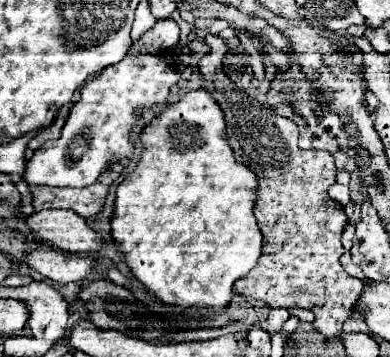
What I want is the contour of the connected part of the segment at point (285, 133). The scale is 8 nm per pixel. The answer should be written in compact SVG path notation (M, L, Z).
M204 60L198 62L198 70L204 78L204 90L212 94L212 98L218 102L218 106L224 112L226 120L226 138L232 146L236 162L248 166L258 176L258 188L256 188L256 204L254 204L254 216L262 232L264 248L262 256L258 258L258 264L240 280L234 284L234 292L262 300L270 308L308 308L314 312L314 328L324 334L326 338L340 338L344 334L342 324L352 312L352 304L360 298L364 284L362 280L350 276L344 272L340 264L340 256L344 252L340 244L340 236L348 224L348 216L342 208L342 204L334 202L328 196L328 188L336 182L336 164L330 152L324 150L300 150L298 148L298 128L292 120L278 116L270 106L260 104L254 98L248 98L248 94L240 92L234 82L224 74L222 66L204 66Z

